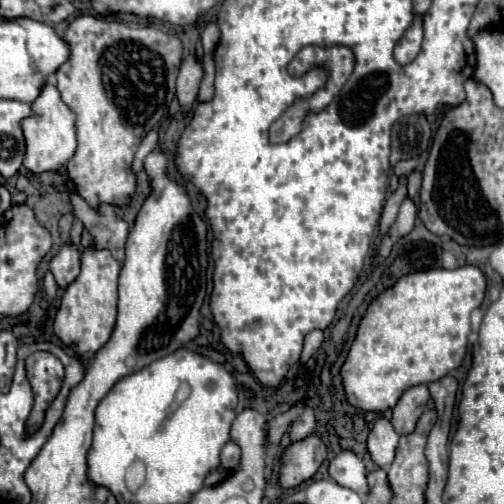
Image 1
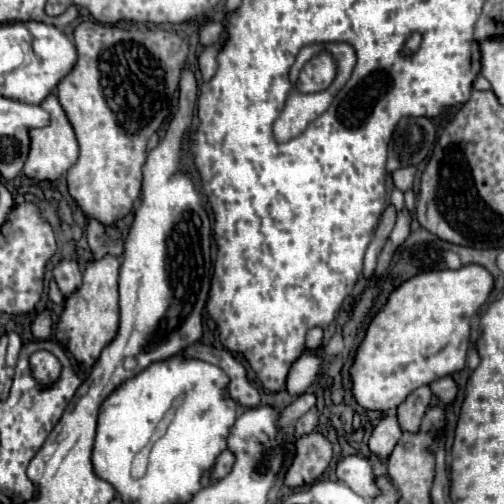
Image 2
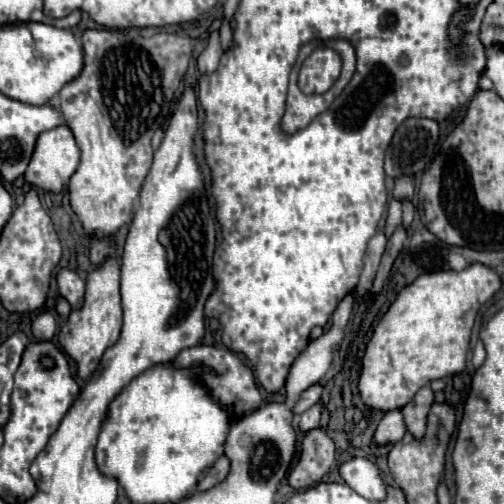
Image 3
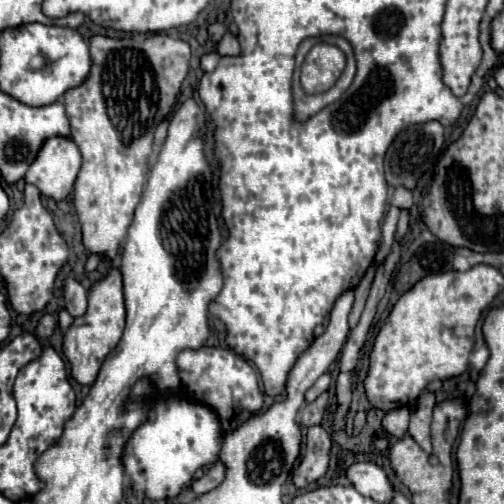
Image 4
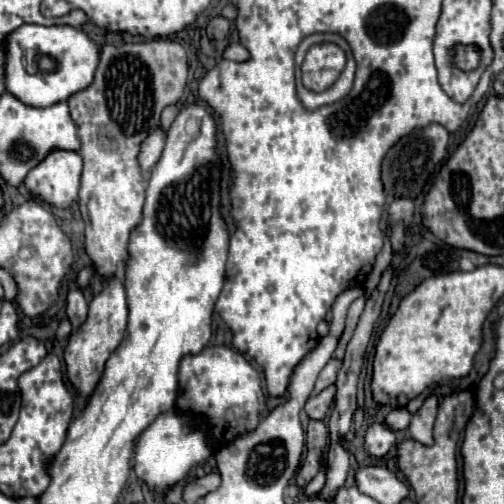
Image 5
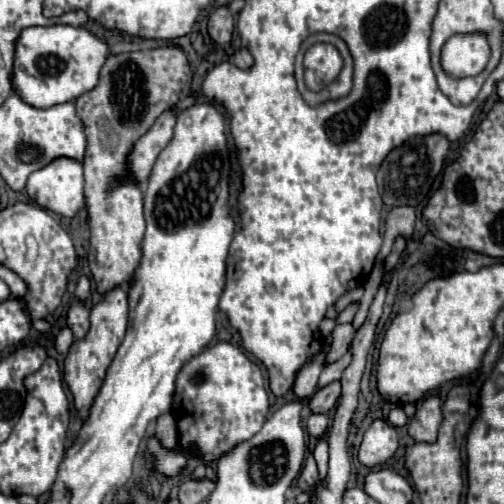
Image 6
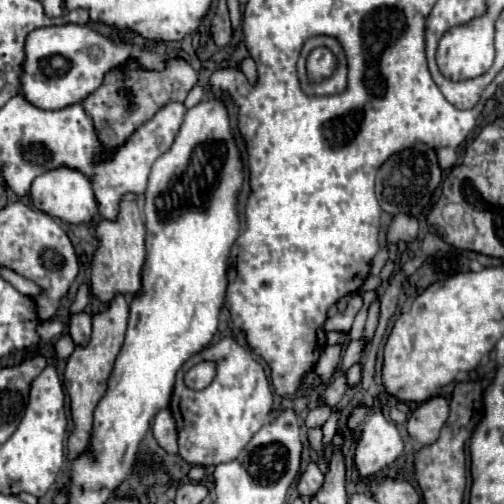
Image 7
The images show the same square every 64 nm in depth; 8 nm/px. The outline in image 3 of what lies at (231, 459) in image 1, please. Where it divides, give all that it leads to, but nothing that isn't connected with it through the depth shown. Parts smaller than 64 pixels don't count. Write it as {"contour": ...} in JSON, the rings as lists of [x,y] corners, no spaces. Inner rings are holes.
{"contour":[[[220,456],[220,458],[216,460],[216,464],[214,464],[214,466],[208,470],[208,474],[204,476],[204,480],[200,480],[198,490],[208,490],[208,488],[212,488],[212,486],[220,484],[220,482],[226,478],[228,468],[230,468],[228,458],[226,458],[226,456]]]}

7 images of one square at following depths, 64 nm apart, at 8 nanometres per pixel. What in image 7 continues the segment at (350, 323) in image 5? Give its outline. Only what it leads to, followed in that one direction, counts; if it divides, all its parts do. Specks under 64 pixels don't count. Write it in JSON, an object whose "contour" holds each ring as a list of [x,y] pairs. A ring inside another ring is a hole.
{"contour":[[[334,344],[334,346],[326,346],[324,348],[324,352],[322,352],[322,356],[320,356],[320,360],[316,362],[316,368],[314,368],[322,382],[328,382],[332,378],[334,370],[336,370],[336,366],[340,362],[342,350],[344,350],[342,344]]]}

